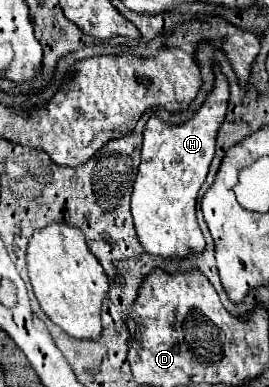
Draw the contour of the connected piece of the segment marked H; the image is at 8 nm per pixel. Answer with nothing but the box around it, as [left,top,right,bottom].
[132,70,228,260]

